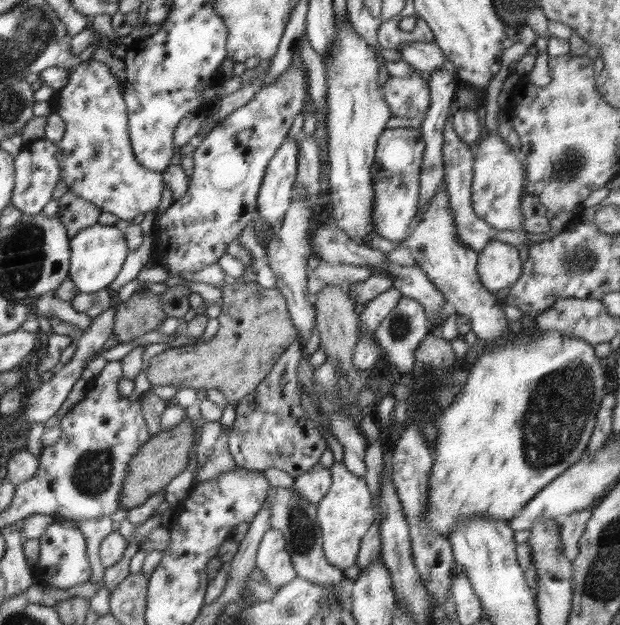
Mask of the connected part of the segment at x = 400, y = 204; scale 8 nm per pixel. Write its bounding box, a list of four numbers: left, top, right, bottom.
[371,127,425,242]

